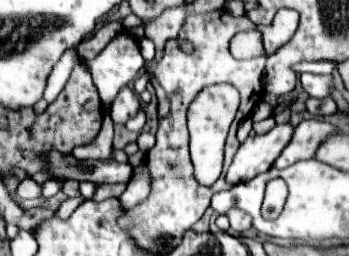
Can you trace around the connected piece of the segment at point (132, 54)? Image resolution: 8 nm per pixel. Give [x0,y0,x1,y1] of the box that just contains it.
[85,32,143,112]

